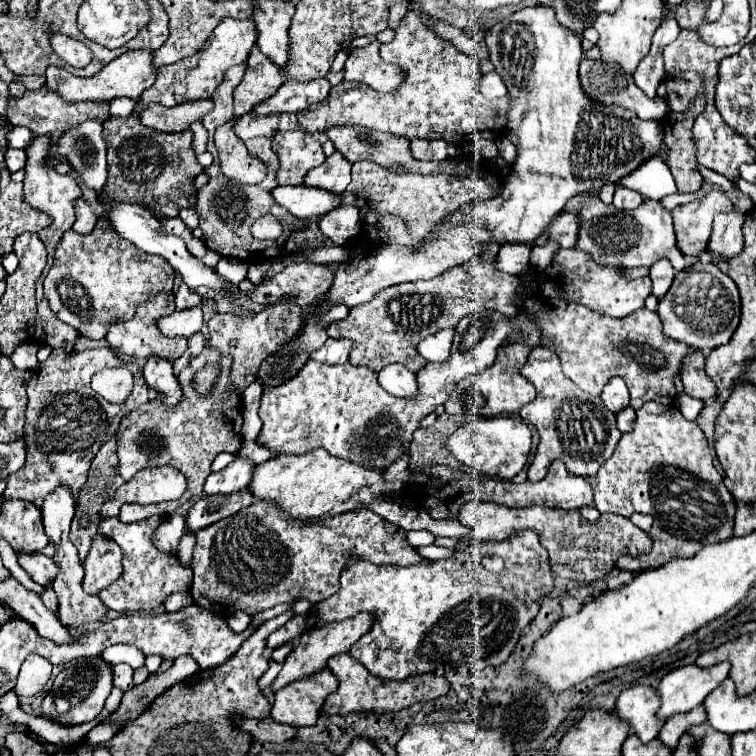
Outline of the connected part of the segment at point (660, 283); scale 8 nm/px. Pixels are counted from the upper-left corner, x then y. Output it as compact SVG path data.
M657 261L653 267L651 267L651 273L649 273L651 281L653 281L653 289L651 289L651 295L661 299L667 291L669 291L669 285L675 277L675 271L671 267L669 261Z

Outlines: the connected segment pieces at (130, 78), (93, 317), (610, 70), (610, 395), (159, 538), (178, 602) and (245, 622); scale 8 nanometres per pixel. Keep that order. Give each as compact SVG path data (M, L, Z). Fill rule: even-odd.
M137 49L137 51L127 51L121 57L113 59L109 65L105 65L97 75L93 75L89 79L75 77L69 71L65 71L61 67L53 67L53 65L47 69L45 75L47 75L47 87L55 89L69 103L89 101L89 99L111 101L115 97L129 97L129 99L141 97L141 93L145 89L149 89L153 85L153 81L157 79L157 67L153 65L153 51Z
M99 217L95 229L87 235L75 233L73 229L63 233L55 251L55 263L45 277L45 295L63 323L99 341L105 337L111 321L133 317L139 303L161 291L171 291L173 281L175 271L169 261L137 249L105 217Z
M585 59L581 61L581 85L585 89L585 93L597 101L609 101L609 103L617 103L623 105L627 109L633 109L641 119L663 119L665 113L669 113L669 105L665 99L655 99L651 101L635 83L633 77L629 73L625 73L617 63L607 63L607 61L591 61Z
M611 377L601 393L601 399L613 413L619 413L621 409L629 407L629 391L625 381L621 377Z
M173 513L169 519L165 519L165 523L161 523L161 527L155 531L153 539L159 545L159 549L175 553L183 533L185 533L185 515Z
M174 593L167 597L164 605L167 612L176 612L188 605L190 597L184 593Z
M237 611L233 617L229 617L229 627L231 627L233 631L237 631L237 629L247 629L247 627L251 625L251 619L253 619L253 615L249 615L249 613L245 613L245 611Z

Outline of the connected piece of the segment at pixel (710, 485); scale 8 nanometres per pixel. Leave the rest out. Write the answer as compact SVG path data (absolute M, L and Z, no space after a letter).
M649 401L637 409L633 429L621 435L613 457L593 477L587 477L587 483L593 487L595 505L601 513L629 517L637 511L653 517L649 529L653 547L637 559L623 555L617 561L619 569L657 569L673 557L693 557L707 541L725 541L733 535L735 499L713 465L699 425L687 421L675 405Z

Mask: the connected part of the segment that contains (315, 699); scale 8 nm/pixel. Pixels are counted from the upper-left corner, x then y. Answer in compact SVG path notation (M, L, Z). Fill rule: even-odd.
M321 669L305 679L297 679L275 693L271 717L277 723L293 727L315 725L325 697L337 687L339 681L329 669Z

